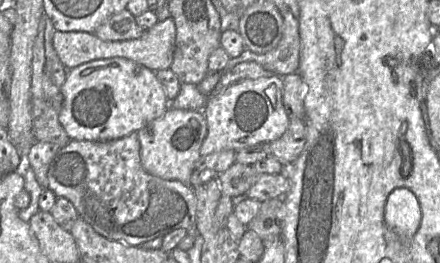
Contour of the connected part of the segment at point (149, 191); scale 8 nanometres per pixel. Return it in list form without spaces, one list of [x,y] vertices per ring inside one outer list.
[[[137,132],[108,141],[70,140],[54,156],[47,175],[48,188],[57,197],[70,200],[80,217],[109,240],[139,246],[178,228],[196,233],[196,198],[193,188],[178,180],[165,180],[146,172],[141,164]]]

